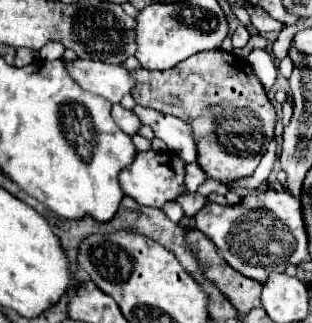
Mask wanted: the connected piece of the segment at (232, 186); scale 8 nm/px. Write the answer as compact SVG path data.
M272 140L267 146L267 150L265 155L261 158L261 161L255 170L255 173L251 175L251 177L243 178L233 183L227 184L227 188L229 191L236 191L239 188L246 189L255 189L257 188L263 181L265 181L273 168L274 161L276 159L276 141Z

